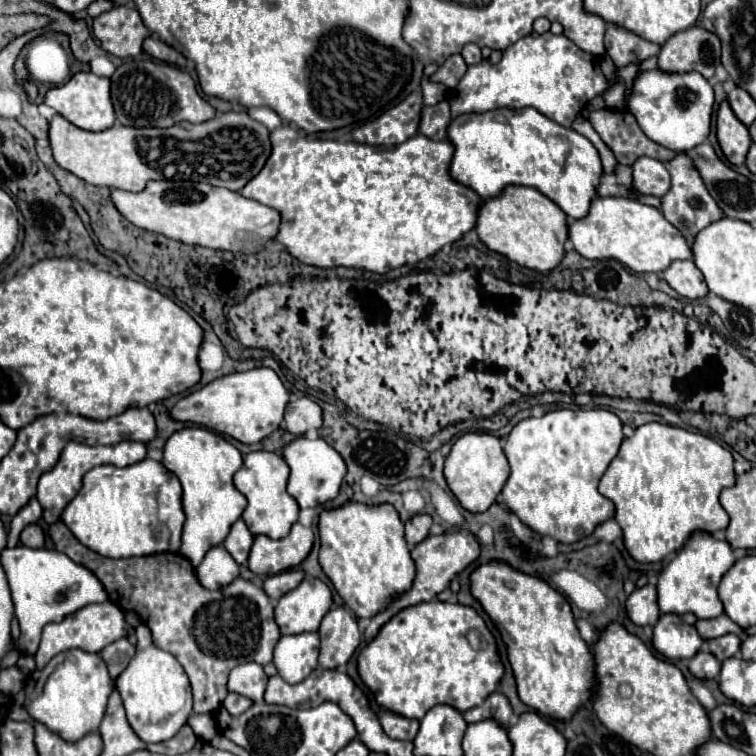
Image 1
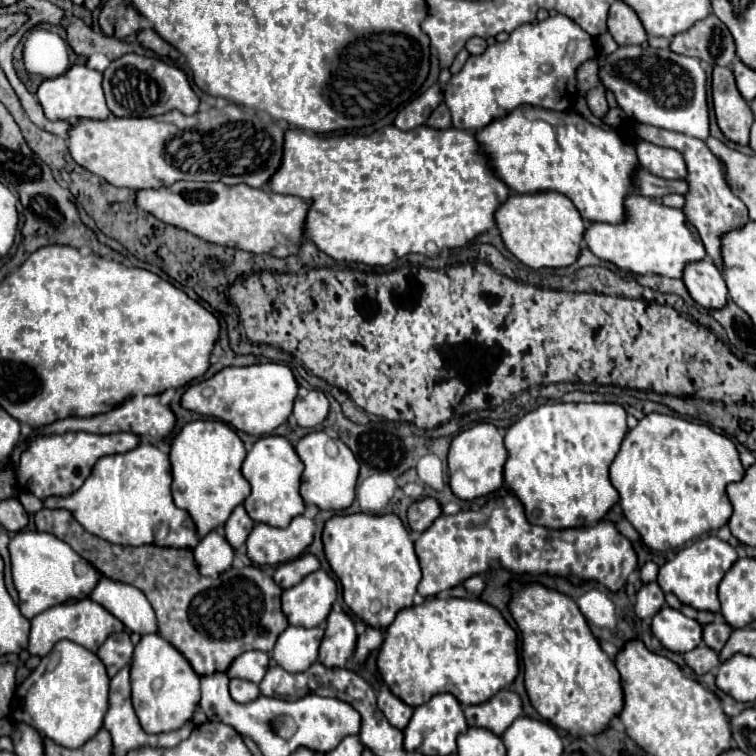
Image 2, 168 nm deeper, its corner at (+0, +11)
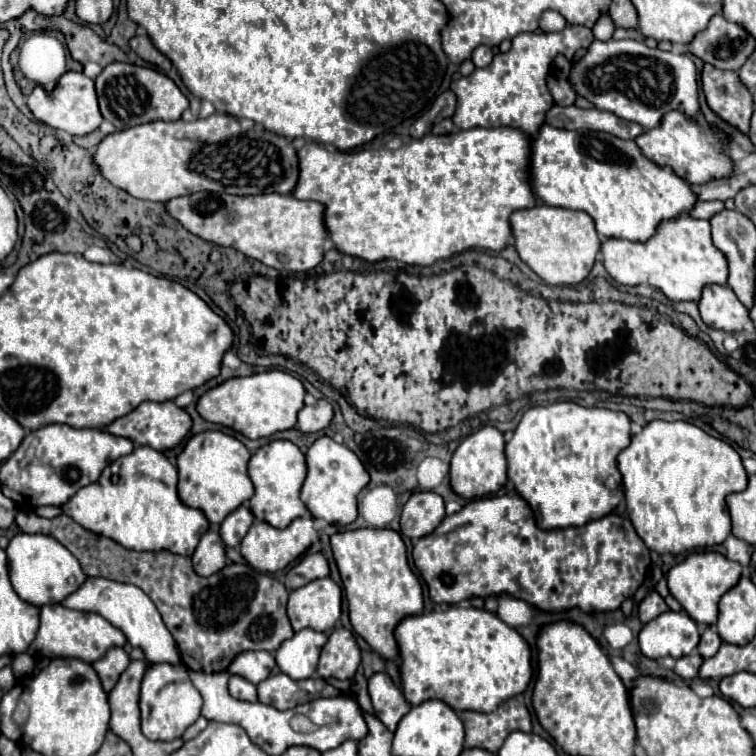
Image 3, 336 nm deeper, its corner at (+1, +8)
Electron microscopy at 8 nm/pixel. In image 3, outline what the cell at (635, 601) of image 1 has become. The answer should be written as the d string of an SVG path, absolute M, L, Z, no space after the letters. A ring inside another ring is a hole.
M651 591L639 605L639 619L641 619L641 623L649 623L651 619L655 619L661 613L665 613L667 609L669 607L663 601L663 597L657 591Z

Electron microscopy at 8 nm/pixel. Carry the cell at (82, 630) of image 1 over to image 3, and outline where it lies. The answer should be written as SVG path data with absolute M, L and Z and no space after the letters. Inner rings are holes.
M45 605L41 607L41 627L33 641L33 651L41 651L41 655L49 659L81 659L85 663L95 663L105 651L123 647L125 643L125 635L97 613L73 611L63 605Z

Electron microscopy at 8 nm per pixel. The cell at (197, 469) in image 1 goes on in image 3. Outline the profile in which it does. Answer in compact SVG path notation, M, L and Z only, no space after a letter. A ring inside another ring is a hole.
M203 431L191 437L177 457L181 501L201 509L211 523L221 523L231 511L253 497L253 483L247 475L249 457L251 453L239 439L221 431Z

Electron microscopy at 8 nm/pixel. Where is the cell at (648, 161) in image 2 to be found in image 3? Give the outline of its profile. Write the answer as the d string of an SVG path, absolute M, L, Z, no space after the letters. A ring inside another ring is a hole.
M681 109L665 113L659 127L653 127L639 135L635 143L641 147L645 157L655 161L657 165L669 165L679 177L687 179L691 185L703 185L713 179L733 177L733 159L719 147L719 143L729 145L729 137L715 125L703 125L701 121L689 119Z

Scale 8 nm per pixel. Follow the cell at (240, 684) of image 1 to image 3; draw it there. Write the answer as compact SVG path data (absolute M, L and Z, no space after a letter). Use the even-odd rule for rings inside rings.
M245 651L233 659L233 663L227 667L229 673L241 675L251 683L261 683L263 679L269 677L269 673L275 667L273 653L269 651Z

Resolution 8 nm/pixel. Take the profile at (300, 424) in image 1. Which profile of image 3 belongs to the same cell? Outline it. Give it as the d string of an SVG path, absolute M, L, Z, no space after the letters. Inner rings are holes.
M319 399L315 405L305 405L299 411L299 421L297 421L297 429L301 429L303 433L315 433L325 429L333 419L333 407L329 401Z

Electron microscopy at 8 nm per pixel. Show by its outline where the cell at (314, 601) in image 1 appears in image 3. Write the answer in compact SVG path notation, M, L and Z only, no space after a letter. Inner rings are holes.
M315 579L289 595L287 613L295 631L311 627L331 631L341 617L341 587L331 579Z

